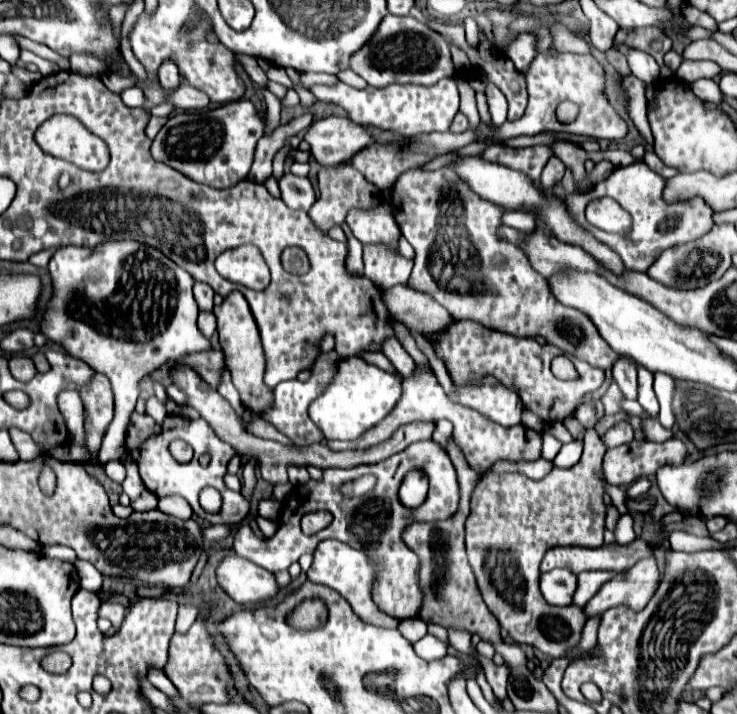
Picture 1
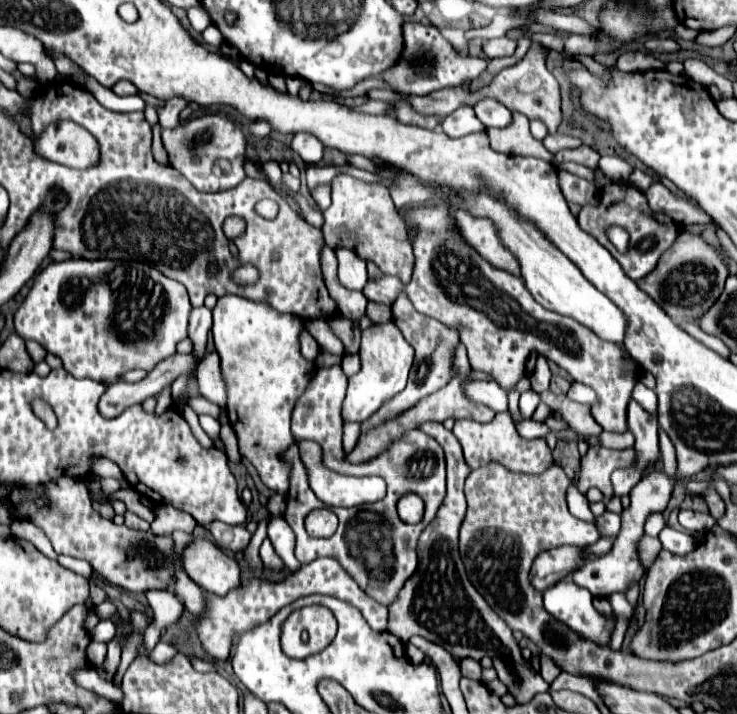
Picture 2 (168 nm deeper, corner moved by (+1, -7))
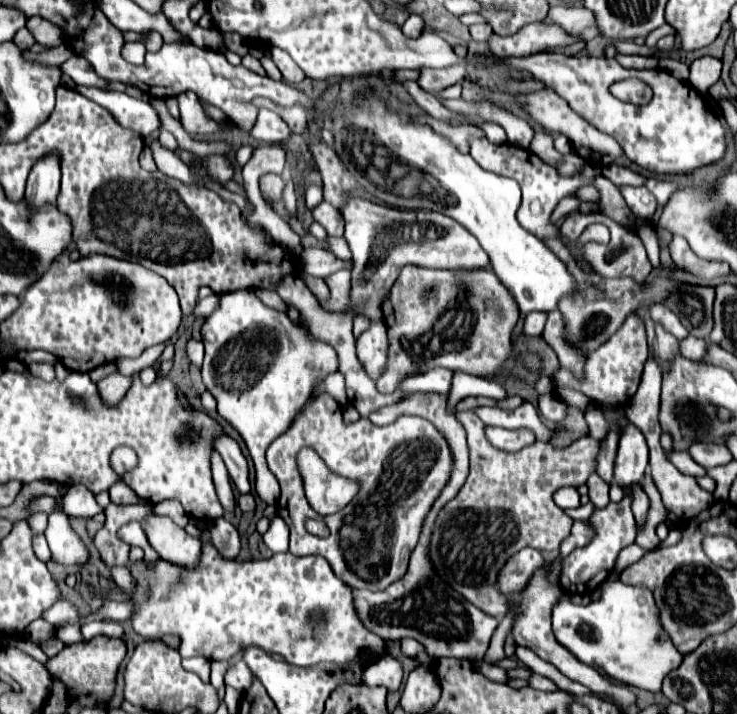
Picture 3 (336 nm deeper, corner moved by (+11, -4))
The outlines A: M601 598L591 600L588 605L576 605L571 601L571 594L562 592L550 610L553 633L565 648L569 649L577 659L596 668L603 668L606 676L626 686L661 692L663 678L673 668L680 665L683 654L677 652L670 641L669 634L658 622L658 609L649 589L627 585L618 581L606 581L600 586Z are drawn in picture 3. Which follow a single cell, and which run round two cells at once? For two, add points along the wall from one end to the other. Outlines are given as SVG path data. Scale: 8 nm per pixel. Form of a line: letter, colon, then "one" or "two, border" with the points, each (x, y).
A: one

